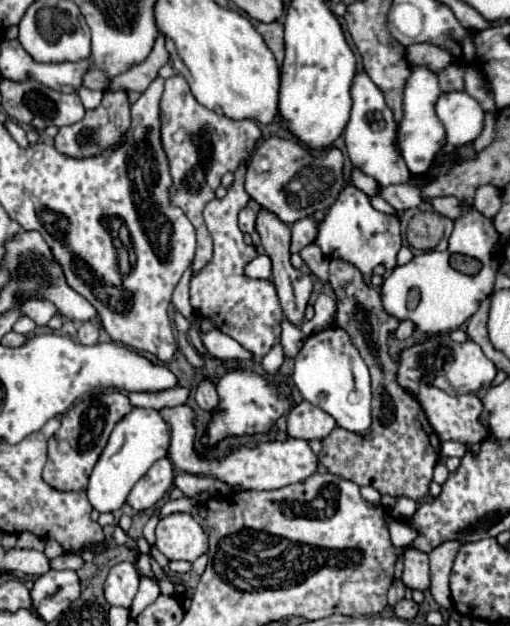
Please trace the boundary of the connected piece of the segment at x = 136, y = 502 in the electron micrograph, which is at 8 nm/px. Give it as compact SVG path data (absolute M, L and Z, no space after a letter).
M160 458L146 472L146 476L136 482L132 492L128 494L128 504L138 512L148 510L158 500L162 500L162 496L172 488L172 482L174 482L172 464L168 458Z

